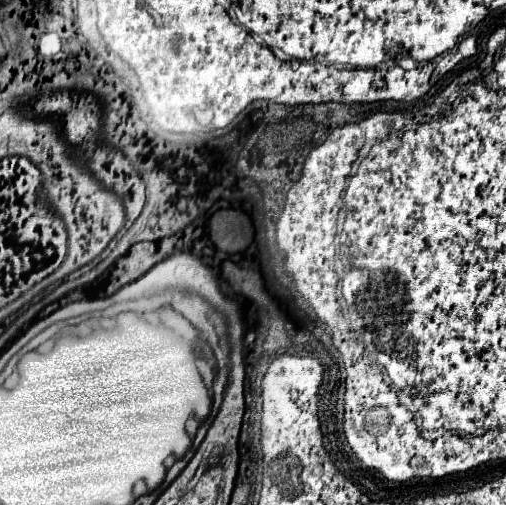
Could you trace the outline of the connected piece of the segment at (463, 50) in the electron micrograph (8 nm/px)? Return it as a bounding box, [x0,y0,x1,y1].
[456,34,477,60]

